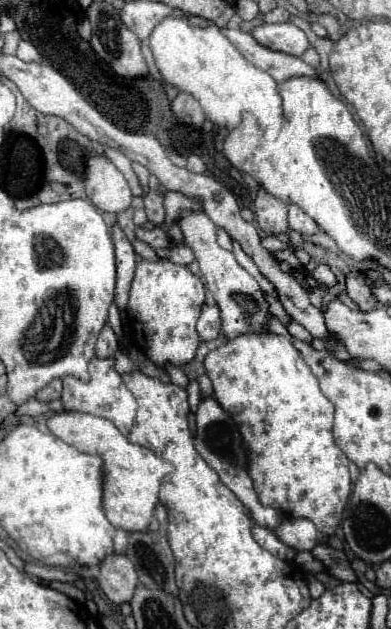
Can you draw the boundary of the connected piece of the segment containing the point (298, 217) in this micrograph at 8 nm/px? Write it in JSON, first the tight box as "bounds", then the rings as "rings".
{"bounds":[288,205,320,235],"rings":[[[298,205],[288,207],[288,223],[290,223],[290,229],[294,229],[302,235],[314,235],[320,229],[318,223],[312,217],[308,217]]]}

